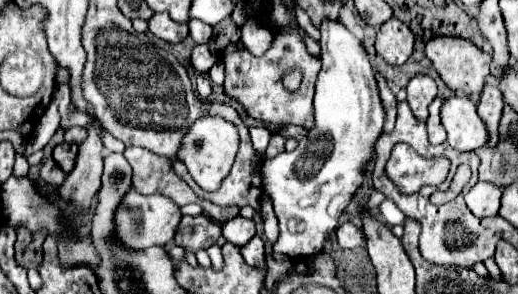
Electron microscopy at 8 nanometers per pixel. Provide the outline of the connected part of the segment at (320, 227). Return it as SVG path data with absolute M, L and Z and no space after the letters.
M323 19L321 21L321 63L323 69L315 85L315 127L309 129L309 135L299 141L299 147L293 153L279 153L273 159L265 159L261 165L263 191L269 193L275 215L279 221L279 239L273 245L273 251L289 257L307 257L323 251L325 241L331 239L333 231L339 225L339 217L349 205L353 193L363 183L363 169L373 155L375 141L383 133L385 111L379 99L379 89L375 81L375 71L369 63L367 51L361 41L339 21Z

